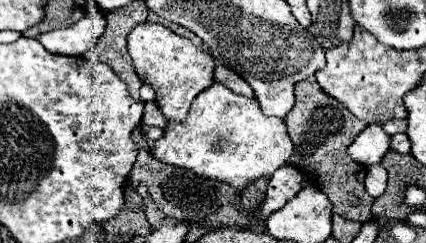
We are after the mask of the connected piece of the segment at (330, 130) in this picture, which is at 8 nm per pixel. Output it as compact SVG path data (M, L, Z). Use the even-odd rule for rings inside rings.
M307 77L295 85L295 107L287 113L283 119L289 131L289 137L295 145L295 151L291 155L291 165L299 169L313 171L317 175L315 187L321 189L333 203L333 211L349 217L351 221L367 223L371 215L373 197L365 191L363 179L365 179L365 167L357 165L349 159L347 147L353 143L353 139L359 135L359 131L365 129L365 123L353 117L337 99L329 97L315 77ZM357 195L359 203L351 205L349 197Z

